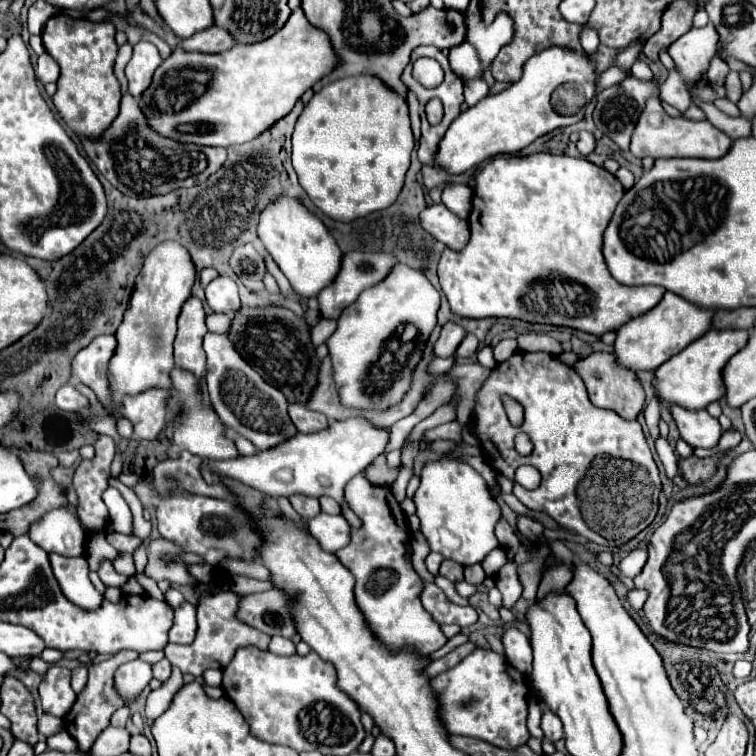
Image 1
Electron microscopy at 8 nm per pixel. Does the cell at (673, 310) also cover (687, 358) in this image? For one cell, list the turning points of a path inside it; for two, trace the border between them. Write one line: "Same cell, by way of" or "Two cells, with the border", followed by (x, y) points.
Two cells, with the border (654, 372), (662, 363), (668, 361), (670, 357), (680, 353), (690, 343), (693, 343), (712, 329)

